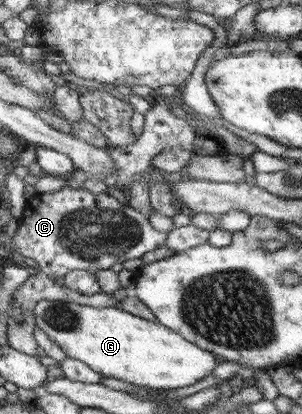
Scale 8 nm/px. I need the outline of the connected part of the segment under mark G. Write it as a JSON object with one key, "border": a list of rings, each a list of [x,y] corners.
{"border":[[[51,299],[41,300],[33,308],[33,314],[37,327],[48,336],[50,341],[56,343],[66,356],[80,359],[106,378],[117,378],[142,387],[174,391],[182,386],[192,386],[204,376],[208,377],[208,374],[212,374],[212,370],[222,361],[213,352],[198,347],[166,325],[146,320],[120,307],[94,308],[70,301]]]}

